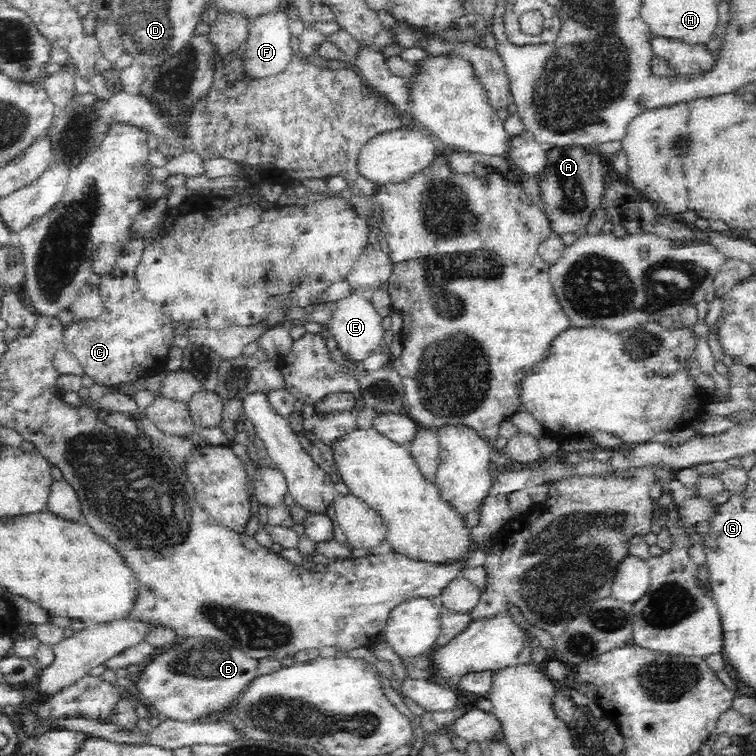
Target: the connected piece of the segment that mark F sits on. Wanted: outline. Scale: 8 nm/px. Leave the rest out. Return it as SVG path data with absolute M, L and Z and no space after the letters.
M280 9L260 15L252 20L252 25L249 26L249 35L245 42L246 52L243 56L244 71L248 73L249 77L267 77L278 74L297 56L290 47L290 42L292 42L290 23L288 14Z

